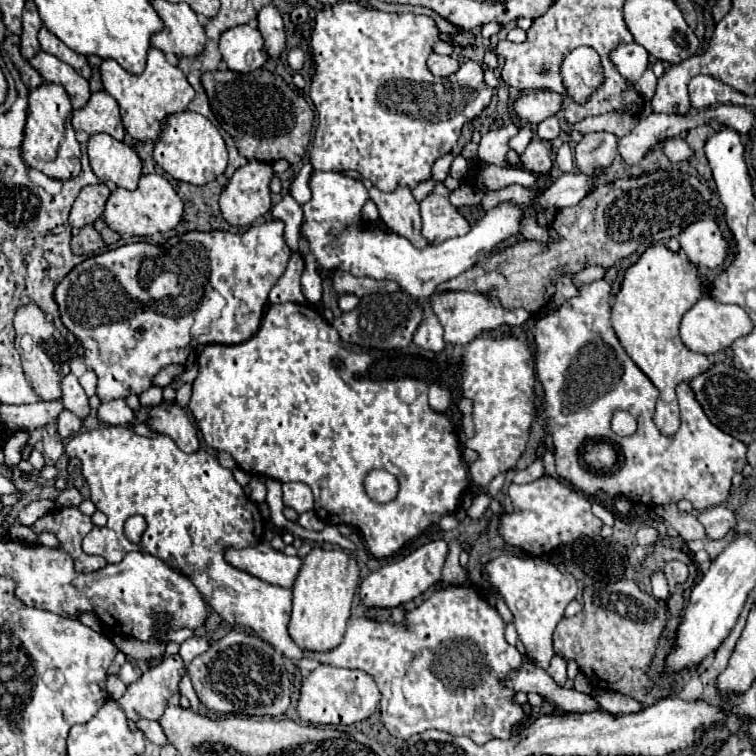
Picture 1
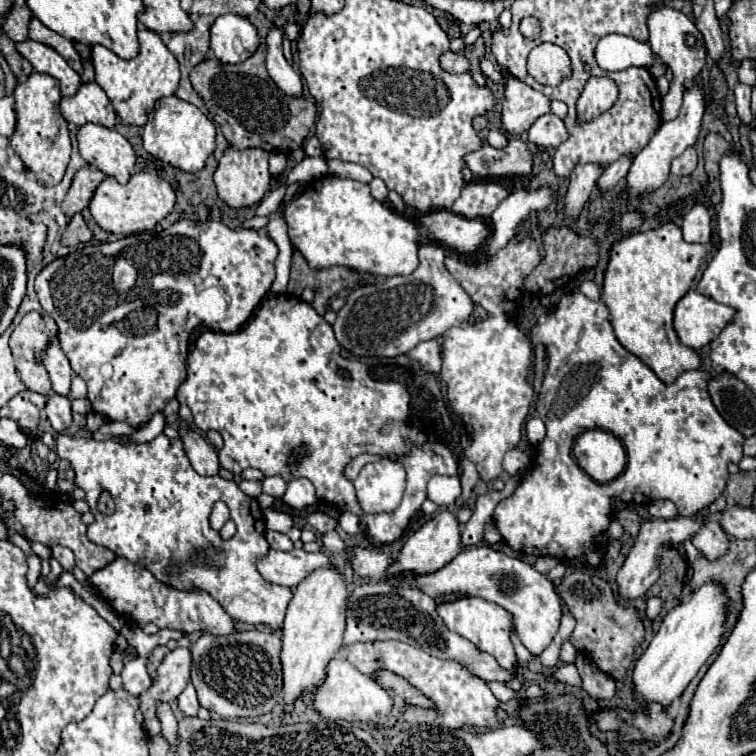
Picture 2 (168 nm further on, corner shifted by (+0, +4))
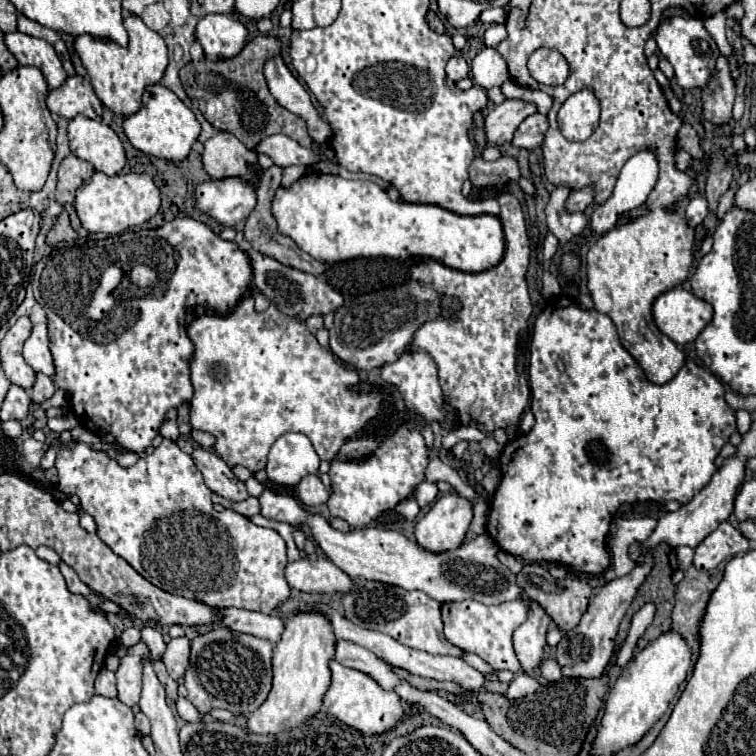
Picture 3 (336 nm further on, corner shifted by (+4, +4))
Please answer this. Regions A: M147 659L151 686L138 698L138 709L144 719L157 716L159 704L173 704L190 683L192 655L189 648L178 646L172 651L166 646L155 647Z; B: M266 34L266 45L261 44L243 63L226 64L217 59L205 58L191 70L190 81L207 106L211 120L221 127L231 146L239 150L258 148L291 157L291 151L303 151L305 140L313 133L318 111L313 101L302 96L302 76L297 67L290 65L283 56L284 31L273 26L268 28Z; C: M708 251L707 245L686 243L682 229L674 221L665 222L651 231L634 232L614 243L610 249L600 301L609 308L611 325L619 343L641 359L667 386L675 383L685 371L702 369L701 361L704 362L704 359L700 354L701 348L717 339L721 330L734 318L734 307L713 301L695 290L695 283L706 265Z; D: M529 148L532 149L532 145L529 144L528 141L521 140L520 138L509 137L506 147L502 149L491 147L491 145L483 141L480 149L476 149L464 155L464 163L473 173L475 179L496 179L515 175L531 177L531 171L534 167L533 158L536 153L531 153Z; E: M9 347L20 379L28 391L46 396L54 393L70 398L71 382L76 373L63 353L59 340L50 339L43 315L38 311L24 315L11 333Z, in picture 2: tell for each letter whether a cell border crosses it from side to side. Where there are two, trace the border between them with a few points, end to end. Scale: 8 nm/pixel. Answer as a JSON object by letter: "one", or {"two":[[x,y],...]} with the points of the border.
{"A":{"two":[[169,651],[156,667],[154,678]]},"B":{"two":[[266,45],[265,67],[268,76],[286,94],[301,96]]},"C":{"two":[[694,289],[692,288],[674,306],[672,322],[678,338],[687,346],[699,351]]},"D":"one","E":{"two":[[50,339],[49,345],[42,353],[42,361],[48,373],[53,392]]}}

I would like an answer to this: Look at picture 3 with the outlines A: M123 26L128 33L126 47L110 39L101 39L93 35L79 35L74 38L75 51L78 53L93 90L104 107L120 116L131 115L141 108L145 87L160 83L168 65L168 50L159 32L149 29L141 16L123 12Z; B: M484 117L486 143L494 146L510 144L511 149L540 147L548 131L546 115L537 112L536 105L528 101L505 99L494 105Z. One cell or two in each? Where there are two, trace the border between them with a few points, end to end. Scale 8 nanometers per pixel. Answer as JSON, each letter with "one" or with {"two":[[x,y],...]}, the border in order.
{"A":"one","B":{"two":[[536,112],[529,114],[516,127],[509,141],[510,143]]}}

